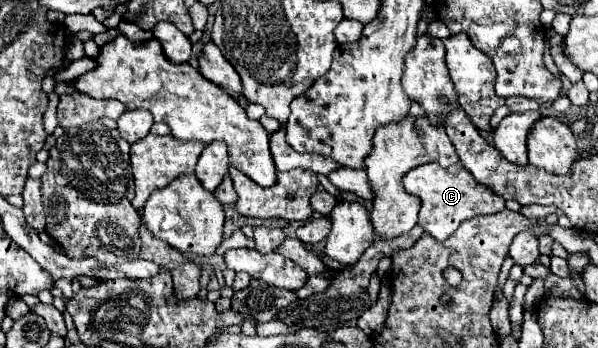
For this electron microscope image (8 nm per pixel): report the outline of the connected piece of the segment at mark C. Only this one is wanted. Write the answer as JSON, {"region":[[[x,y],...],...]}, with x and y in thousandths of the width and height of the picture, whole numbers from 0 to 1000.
{"region":[[[732,468],[702,474],[676,509],[676,537],[682,555],[706,572],[699,641],[732,693],[749,687],[779,629],[843,606],[843,572],[836,560],[826,560],[823,543],[816,543],[813,532],[803,532],[769,468],[756,474],[753,486],[742,486]]]}

